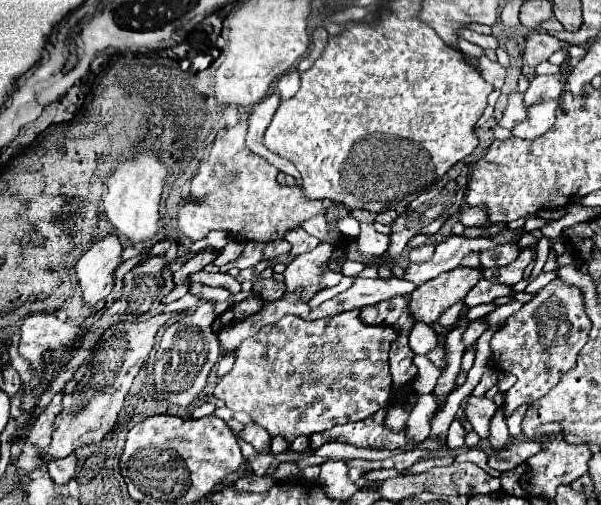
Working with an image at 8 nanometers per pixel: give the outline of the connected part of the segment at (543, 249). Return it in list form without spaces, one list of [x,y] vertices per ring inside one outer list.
[[[542,236],[539,239],[537,244],[537,256],[534,262],[534,268],[532,270],[532,274],[529,278],[530,281],[535,280],[543,271],[543,266],[545,265],[547,256],[549,254],[549,246],[551,246],[549,240]]]

